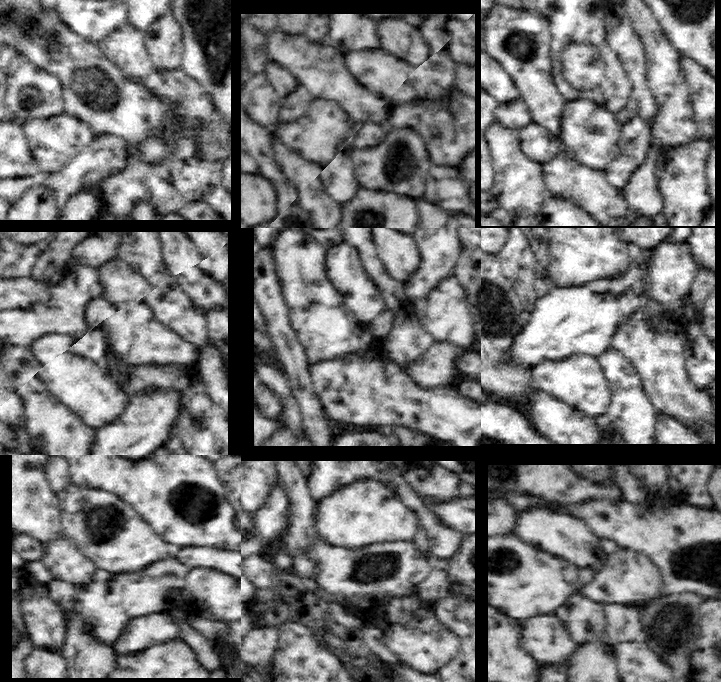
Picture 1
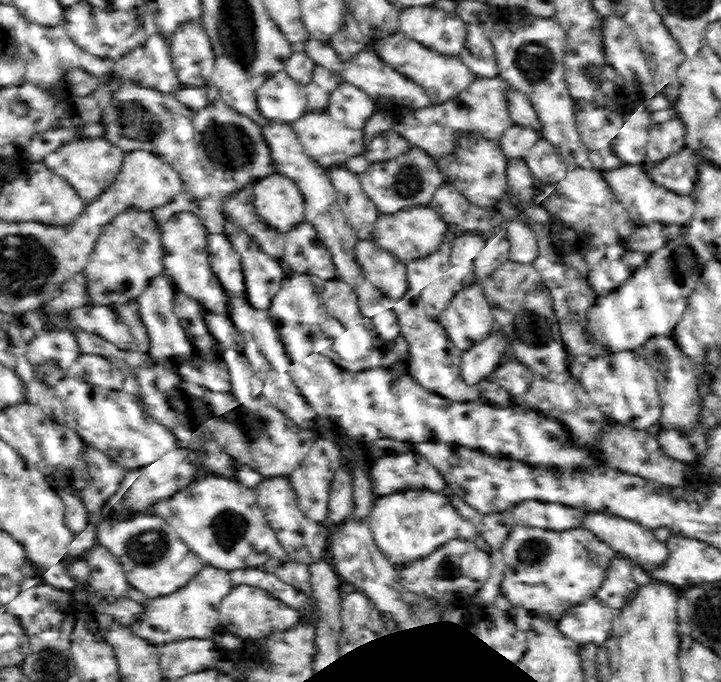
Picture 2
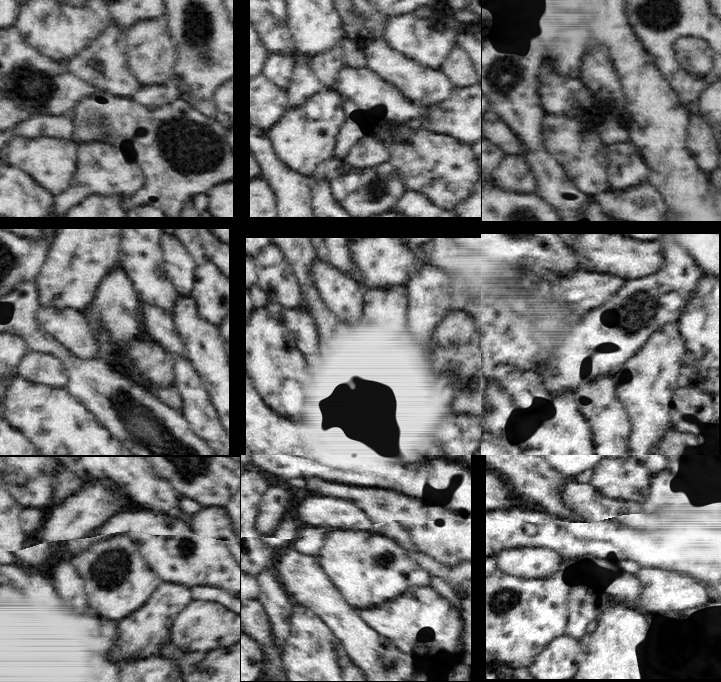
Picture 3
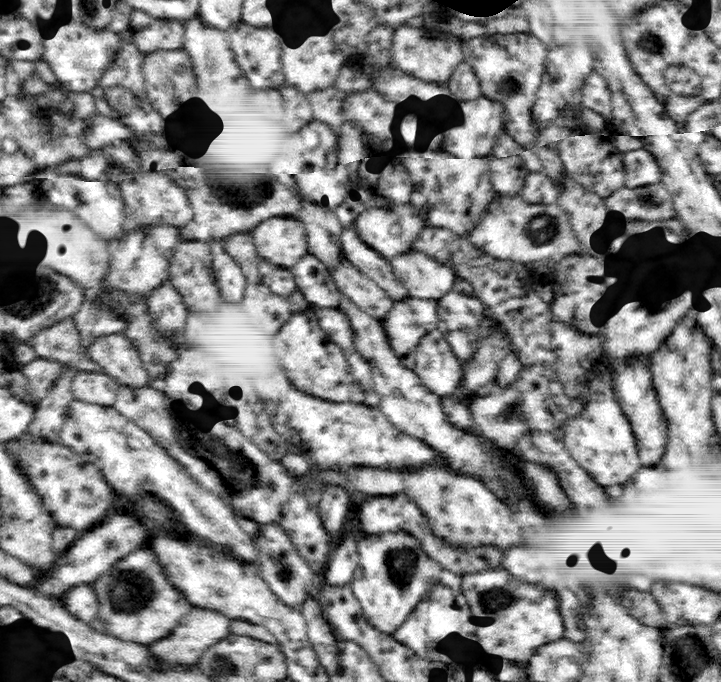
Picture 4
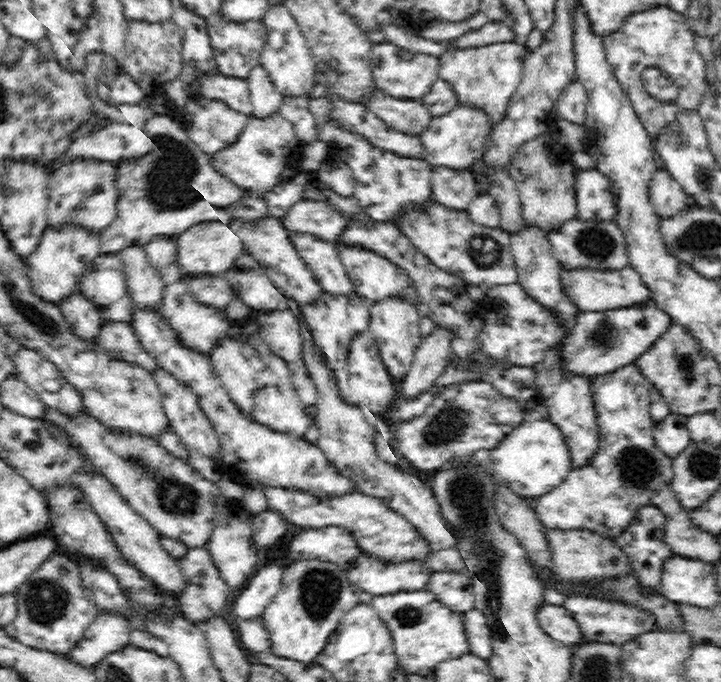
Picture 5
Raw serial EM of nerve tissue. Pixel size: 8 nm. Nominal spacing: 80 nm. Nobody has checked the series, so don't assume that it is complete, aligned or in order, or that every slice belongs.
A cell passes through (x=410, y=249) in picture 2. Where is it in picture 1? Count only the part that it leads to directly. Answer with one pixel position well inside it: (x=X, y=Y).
(x=386, y=221)

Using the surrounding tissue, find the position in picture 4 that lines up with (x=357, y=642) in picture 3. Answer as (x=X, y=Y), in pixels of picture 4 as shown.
(x=385, y=663)

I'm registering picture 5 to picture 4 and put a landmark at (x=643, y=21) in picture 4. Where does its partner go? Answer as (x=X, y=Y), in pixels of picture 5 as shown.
(x=623, y=23)

